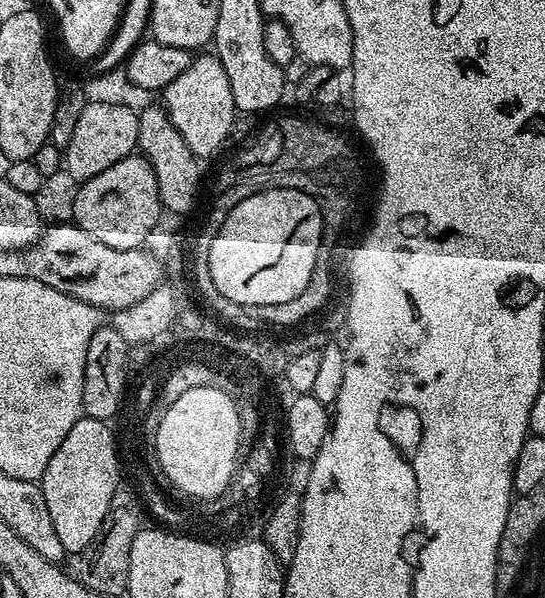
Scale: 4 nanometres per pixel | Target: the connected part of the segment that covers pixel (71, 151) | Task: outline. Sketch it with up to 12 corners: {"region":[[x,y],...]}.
{"region":[[91,100],[64,169],[83,183],[133,154],[138,115]]}

